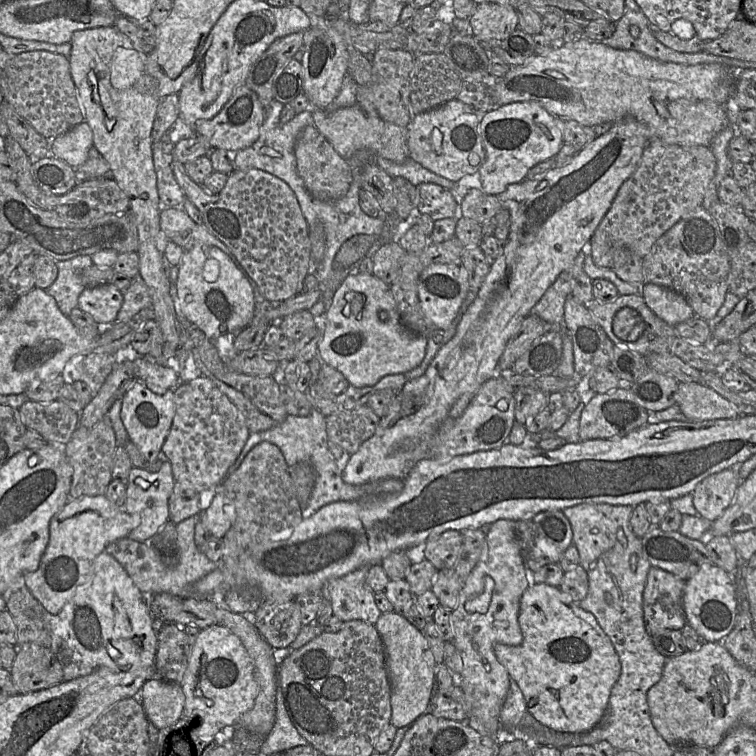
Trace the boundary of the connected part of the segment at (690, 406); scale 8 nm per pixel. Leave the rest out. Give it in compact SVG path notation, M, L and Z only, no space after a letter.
M679 383L676 404L691 421L734 419L740 416L733 403L703 383Z

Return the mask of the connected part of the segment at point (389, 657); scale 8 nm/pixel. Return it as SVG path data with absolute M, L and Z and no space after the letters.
M382 613L375 627L384 646L386 669L390 681L390 724L397 729L412 725L428 712L435 692L436 663L422 631L411 625L401 614Z

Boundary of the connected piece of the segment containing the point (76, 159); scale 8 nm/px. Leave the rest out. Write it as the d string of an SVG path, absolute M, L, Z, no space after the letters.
M84 120L51 140L50 155L76 169L85 163L92 146L93 133L89 124Z

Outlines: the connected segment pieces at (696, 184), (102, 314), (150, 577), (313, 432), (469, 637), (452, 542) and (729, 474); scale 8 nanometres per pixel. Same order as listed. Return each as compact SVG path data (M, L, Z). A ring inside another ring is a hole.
M651 137L644 148L639 164L619 188L609 210L589 240L590 255L599 267L612 267L613 252L626 247L644 258L657 239L670 227L699 206L716 171L716 159L708 146L681 146Z
M111 282L86 287L78 298L78 307L90 314L98 324L113 324L123 304L124 294Z
M189 517L176 524L176 544L179 549L179 562L175 567L165 564L161 551L155 548L151 542L138 542L129 537L124 537L110 543L106 547L105 552L122 565L136 587L143 594L166 592L179 597L194 597L194 584L218 568L218 564L210 561L204 553L198 550L195 544L196 518Z
M312 409L309 415L287 415L282 423L271 429L250 433L239 457L229 468L228 474L234 472L247 453L262 441L276 445L289 467L297 464L304 455L310 458L316 446L328 446L326 417L317 409Z
M506 519L497 520L486 531L480 560L463 582L457 605L451 613L452 643L462 659L462 671L459 678L453 675L453 685L462 688L468 702L468 720L466 722L482 736L498 739L499 745L504 742L500 712L509 691L510 676L506 668L497 660L493 646L496 643L509 646L521 644L523 635L518 623L519 605L523 593L531 584L530 572L524 564L515 536L515 522Z
M447 530L428 539L424 544L424 559L437 571L454 569L461 553L462 532Z
M734 465L702 480L694 489L693 504L700 516L706 520L717 520L733 502L736 491L742 482L739 477L740 465Z

